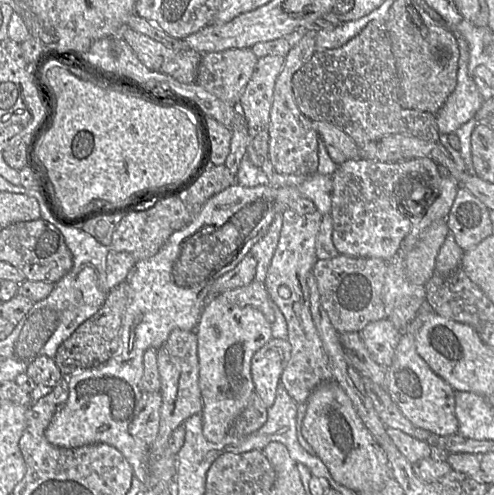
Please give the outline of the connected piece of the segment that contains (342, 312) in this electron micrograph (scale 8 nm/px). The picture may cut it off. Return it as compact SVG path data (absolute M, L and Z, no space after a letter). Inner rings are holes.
M339 254L331 259L317 260L312 274L317 281L321 304L338 333L360 332L368 323L386 318L383 302L386 269L386 261L380 258Z

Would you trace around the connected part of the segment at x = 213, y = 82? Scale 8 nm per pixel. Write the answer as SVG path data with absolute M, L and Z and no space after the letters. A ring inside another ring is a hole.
M228 49L202 54L196 83L235 106L256 68L258 57L251 49Z

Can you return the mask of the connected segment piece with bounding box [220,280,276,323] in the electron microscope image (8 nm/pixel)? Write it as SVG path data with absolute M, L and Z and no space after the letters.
M253 280L250 284L227 290L222 295L226 300L237 306L251 306L262 313L272 323L274 321L274 306L264 282Z

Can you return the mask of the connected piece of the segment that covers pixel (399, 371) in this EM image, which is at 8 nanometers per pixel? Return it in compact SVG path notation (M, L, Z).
M424 307L402 332L393 362L388 368L385 387L401 413L416 427L438 436L458 433L459 423L455 415L455 390L436 375L416 351L416 335L422 324L433 312Z

